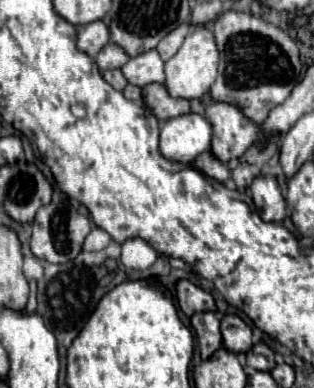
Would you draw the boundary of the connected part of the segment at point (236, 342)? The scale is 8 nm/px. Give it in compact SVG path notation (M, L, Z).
M226 315L222 319L222 339L228 351L246 353L252 347L252 329L238 315Z

